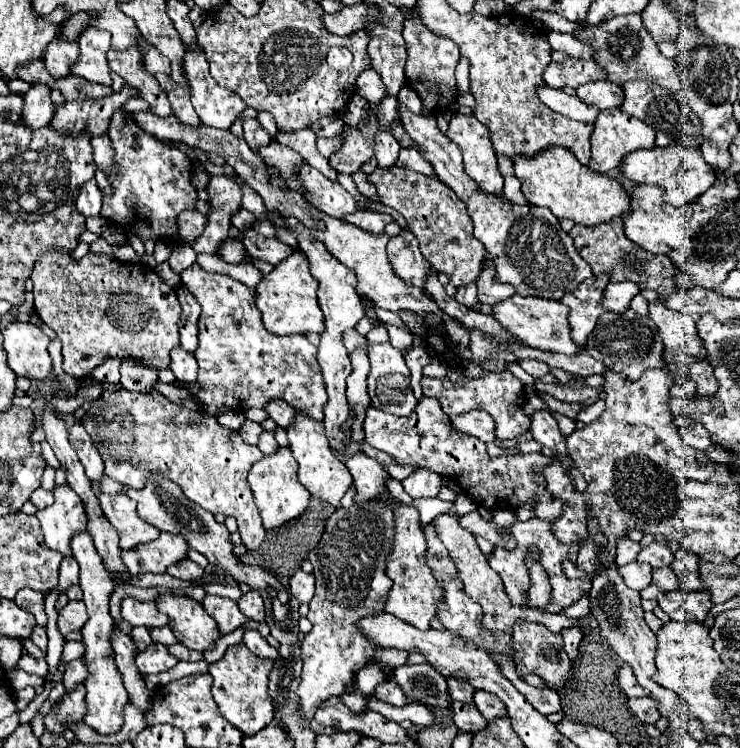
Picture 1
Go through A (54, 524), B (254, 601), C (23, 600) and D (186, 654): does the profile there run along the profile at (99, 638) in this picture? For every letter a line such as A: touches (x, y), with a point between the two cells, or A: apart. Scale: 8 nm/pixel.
A: touches (72, 539)
B: apart
C: apart
D: apart

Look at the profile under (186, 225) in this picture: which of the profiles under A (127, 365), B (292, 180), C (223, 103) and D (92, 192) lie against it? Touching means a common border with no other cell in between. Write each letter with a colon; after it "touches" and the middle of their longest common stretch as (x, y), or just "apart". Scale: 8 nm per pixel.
A: apart
B: apart
C: apart
D: apart

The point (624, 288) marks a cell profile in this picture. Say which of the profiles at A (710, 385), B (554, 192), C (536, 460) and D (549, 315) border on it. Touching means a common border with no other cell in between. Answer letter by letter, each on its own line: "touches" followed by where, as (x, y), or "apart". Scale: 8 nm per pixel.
A: apart
B: apart
C: apart
D: apart

